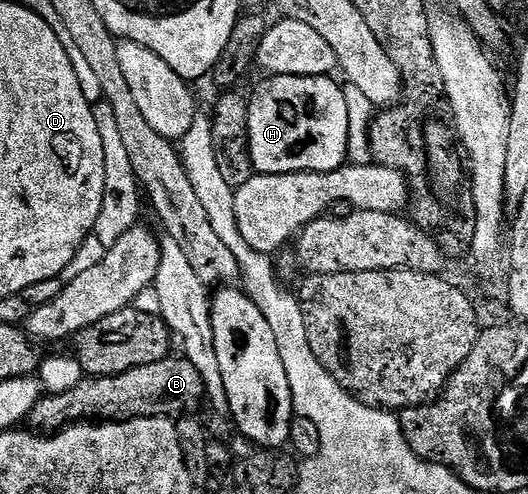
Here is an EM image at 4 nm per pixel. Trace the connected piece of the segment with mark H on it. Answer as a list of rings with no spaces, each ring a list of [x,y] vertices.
[[[293,75],[268,76],[255,89],[255,94],[250,94],[247,102],[249,111],[249,151],[251,152],[251,162],[256,173],[328,173],[334,169],[342,169],[348,160],[347,144],[349,143],[349,116],[348,108],[345,105],[345,95],[343,85],[335,82],[334,76],[323,77],[294,77]]]

